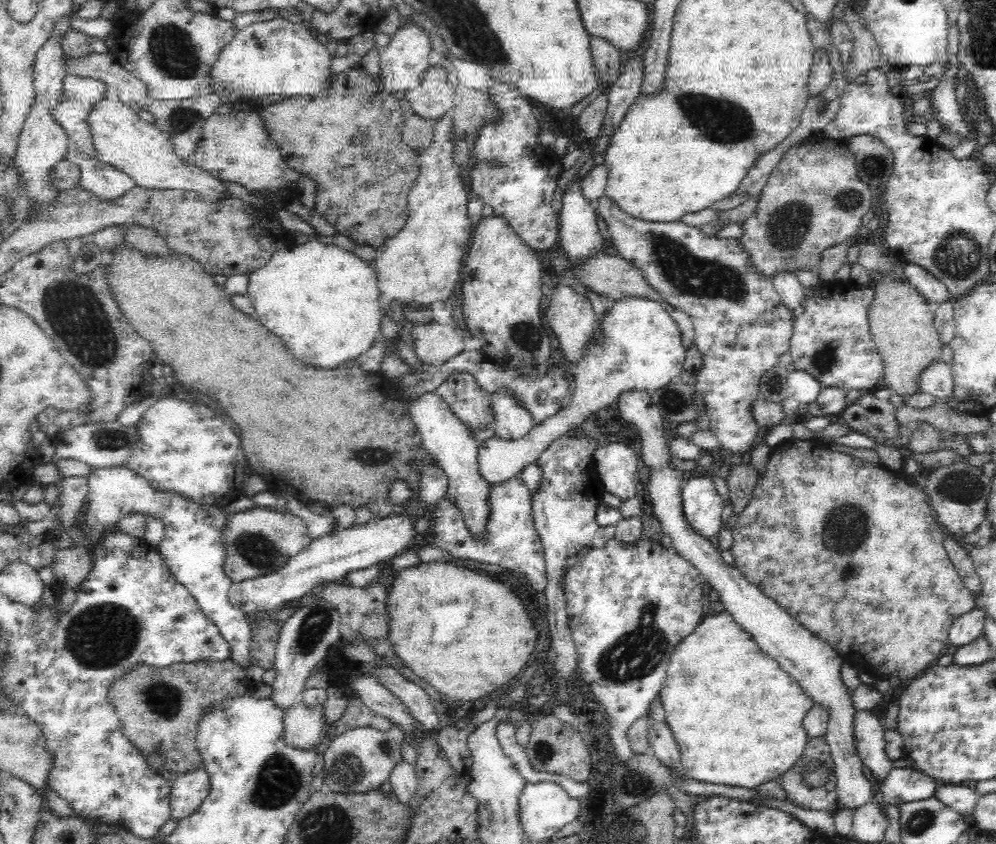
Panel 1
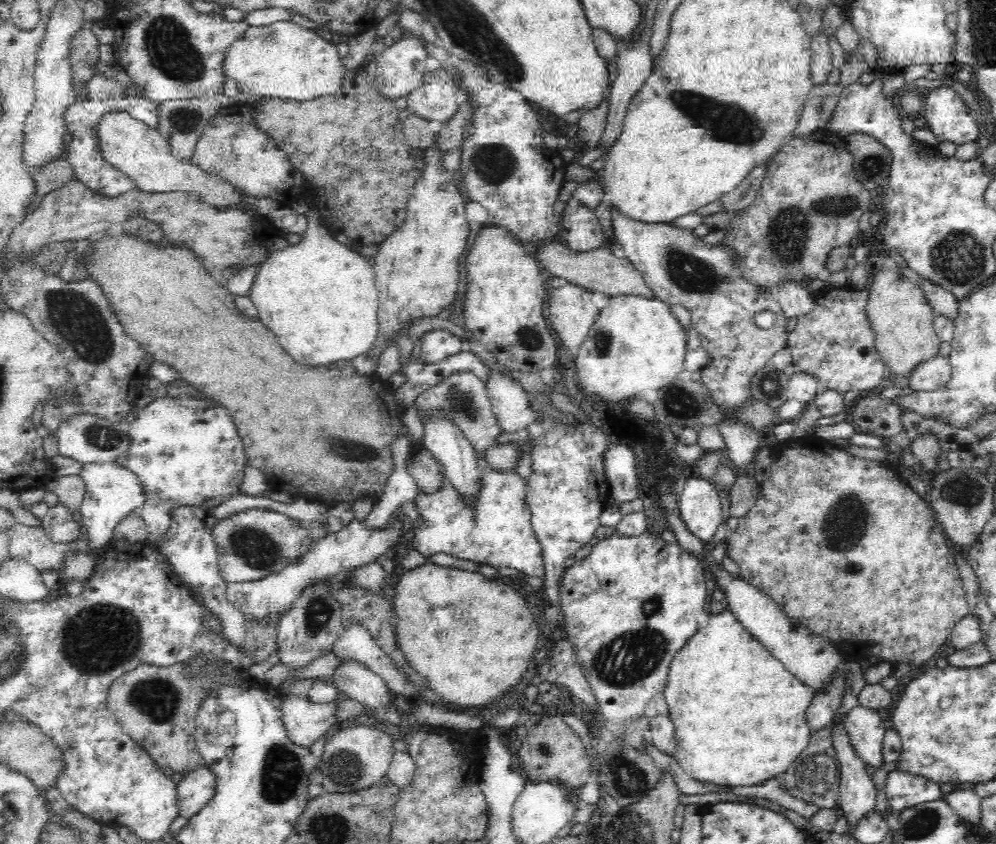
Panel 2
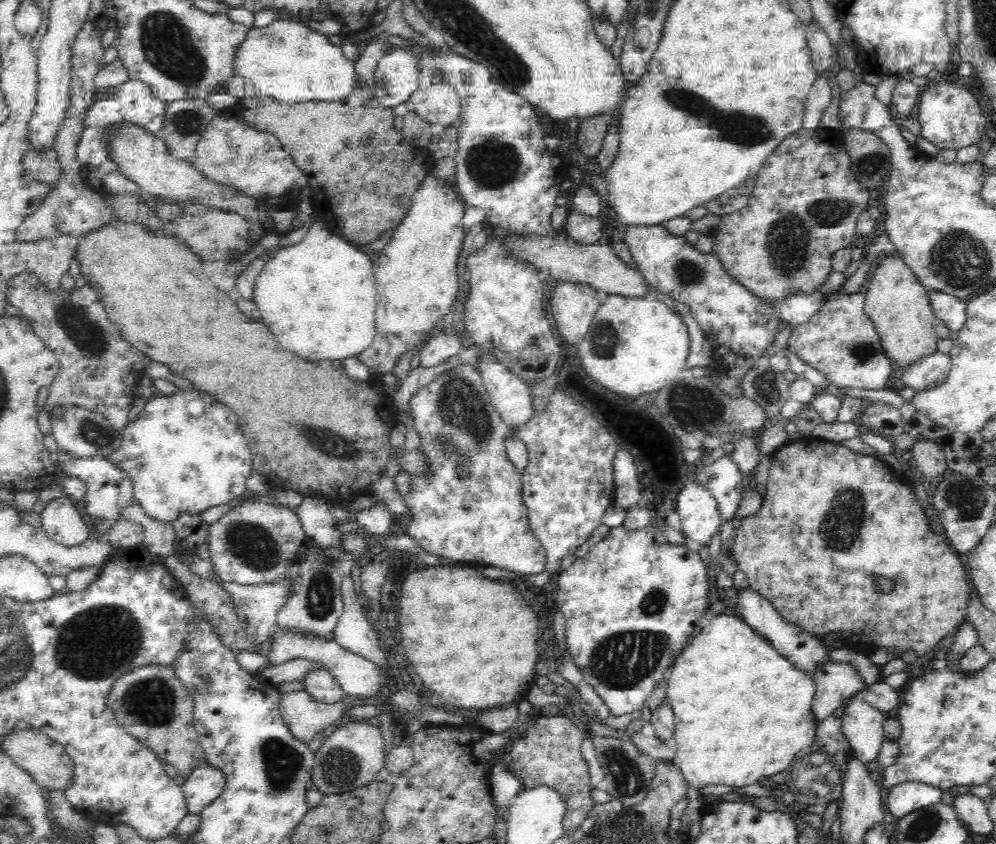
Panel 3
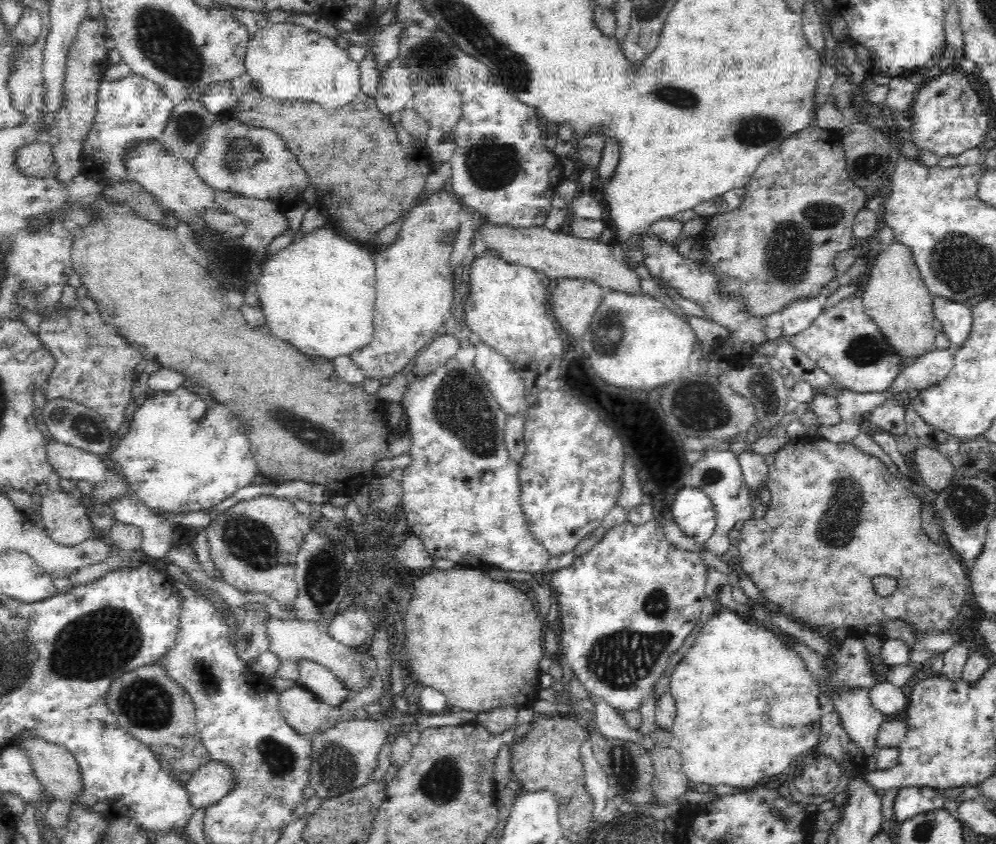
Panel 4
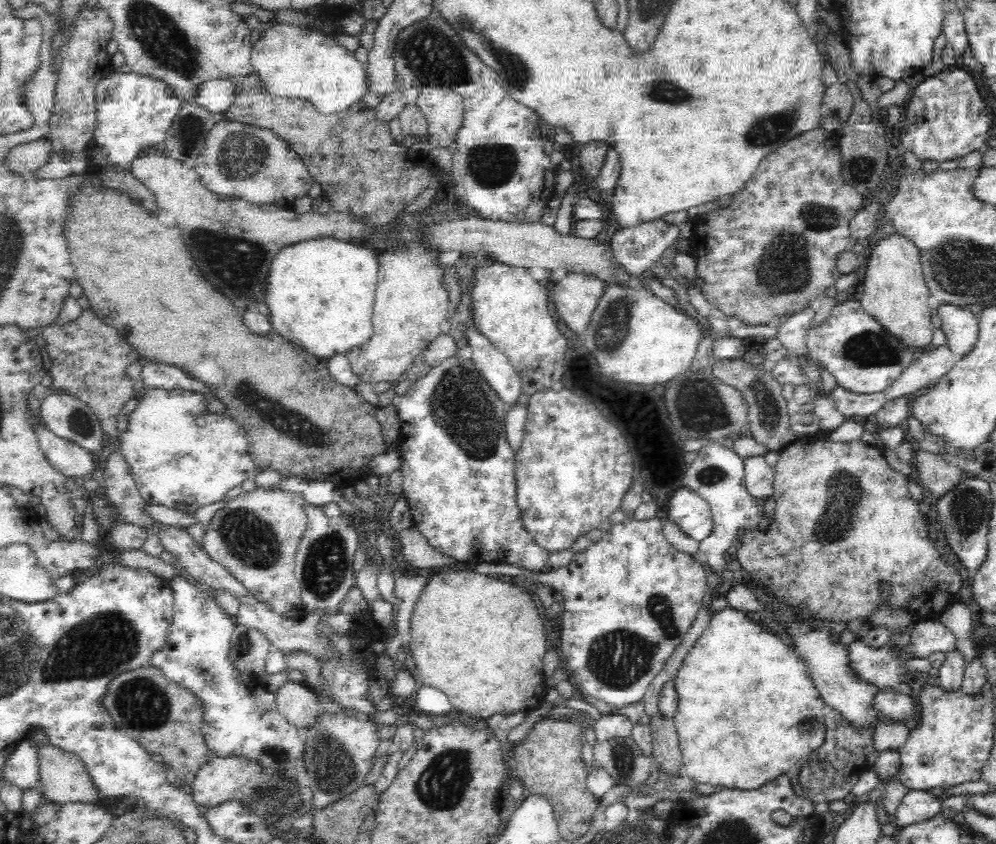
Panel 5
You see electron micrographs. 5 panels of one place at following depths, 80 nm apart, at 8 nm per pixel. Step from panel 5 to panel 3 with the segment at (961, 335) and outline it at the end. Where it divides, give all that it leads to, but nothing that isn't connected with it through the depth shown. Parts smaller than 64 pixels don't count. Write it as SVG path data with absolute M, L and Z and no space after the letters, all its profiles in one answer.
M928 290L928 296L935 319L942 320L948 327L950 338L956 340L960 328L966 324L967 304L935 290Z

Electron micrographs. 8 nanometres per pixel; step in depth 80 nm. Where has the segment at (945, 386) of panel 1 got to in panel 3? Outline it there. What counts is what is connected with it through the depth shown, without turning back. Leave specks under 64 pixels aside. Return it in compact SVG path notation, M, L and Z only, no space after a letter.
M938 351L909 364L900 376L902 386L916 391L930 390L943 383L951 369L950 353Z

